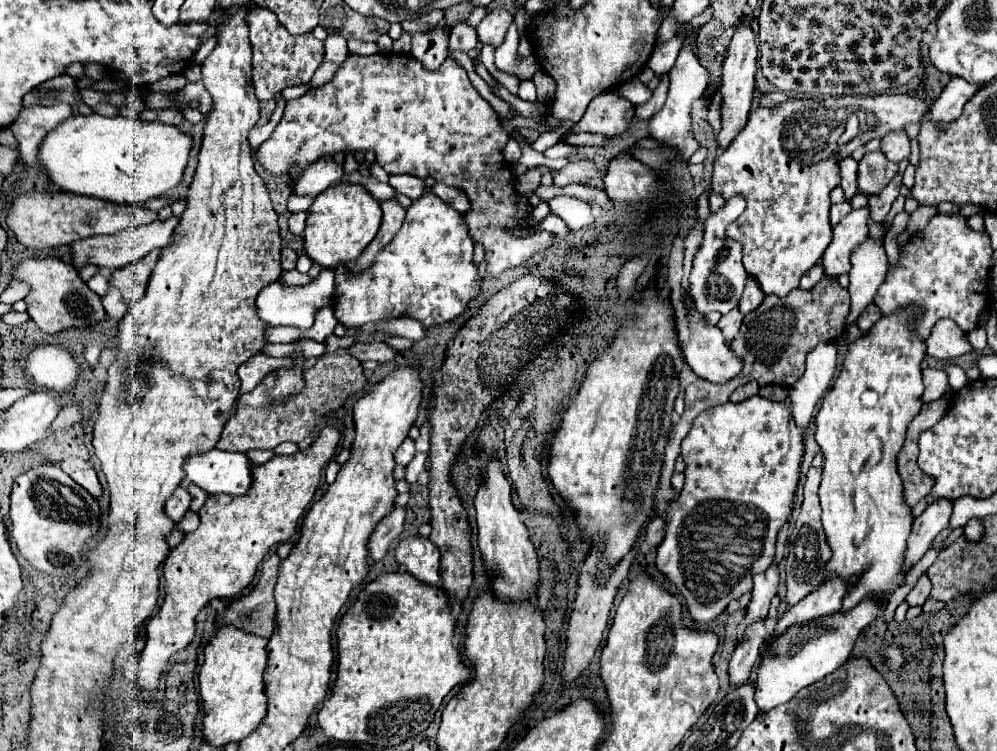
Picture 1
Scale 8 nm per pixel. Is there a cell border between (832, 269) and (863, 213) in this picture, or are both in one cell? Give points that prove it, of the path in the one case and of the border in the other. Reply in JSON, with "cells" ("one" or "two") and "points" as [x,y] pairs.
{"cells":"one","points":[[830,258]]}

